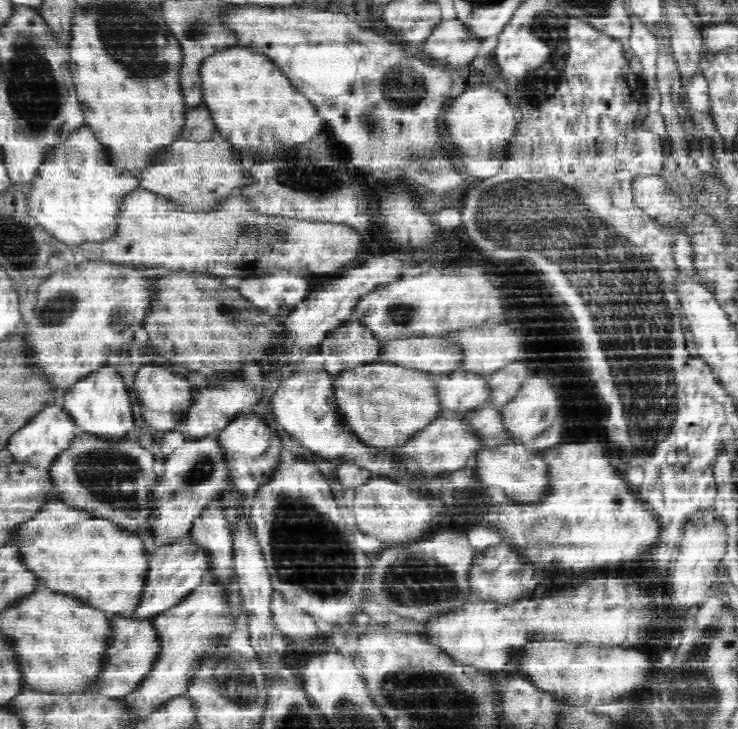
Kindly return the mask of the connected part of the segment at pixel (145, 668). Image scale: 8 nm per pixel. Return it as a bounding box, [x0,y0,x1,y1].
[93,618,162,698]

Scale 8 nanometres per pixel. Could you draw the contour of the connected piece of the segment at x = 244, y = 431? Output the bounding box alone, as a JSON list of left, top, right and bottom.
[218,413,291,494]

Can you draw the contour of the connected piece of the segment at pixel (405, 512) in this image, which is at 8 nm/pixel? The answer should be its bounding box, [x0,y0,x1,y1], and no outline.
[349,477,436,544]

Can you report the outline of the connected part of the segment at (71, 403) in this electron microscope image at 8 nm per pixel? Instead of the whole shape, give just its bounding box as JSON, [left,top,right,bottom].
[65,370,135,444]

